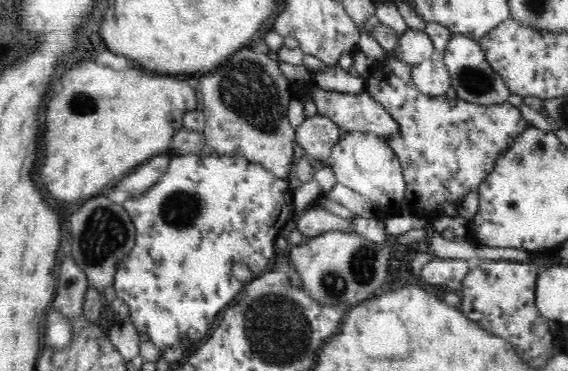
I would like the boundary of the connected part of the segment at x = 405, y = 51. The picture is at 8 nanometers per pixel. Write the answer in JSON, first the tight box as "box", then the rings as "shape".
{"box":[397,29,436,66],"shape":[[[407,29],[397,43],[397,60],[415,66],[436,57],[435,47],[425,32]]]}

